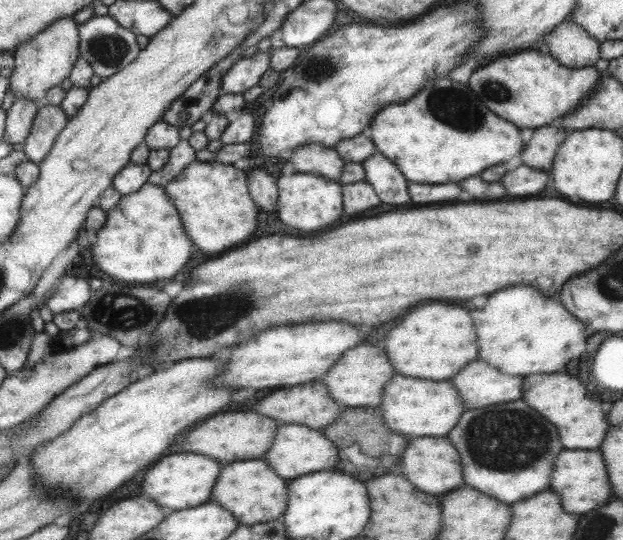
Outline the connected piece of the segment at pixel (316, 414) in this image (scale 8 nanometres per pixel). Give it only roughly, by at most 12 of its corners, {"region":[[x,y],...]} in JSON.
{"region":[[322,381],[274,389],[256,411],[322,430],[343,408]]}

